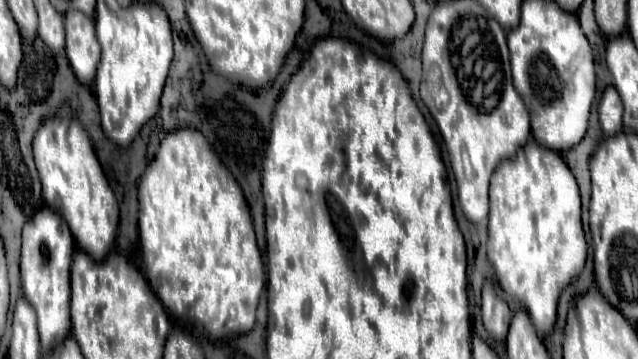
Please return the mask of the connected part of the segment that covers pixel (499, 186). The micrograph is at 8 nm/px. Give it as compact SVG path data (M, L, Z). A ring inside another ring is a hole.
M528 141L514 157L504 159L490 181L490 223L488 223L488 259L496 269L496 279L504 293L512 299L518 297L530 313L540 335L552 331L556 321L556 307L562 287L580 275L586 261L586 239L580 217L580 189L566 165L566 161L552 149Z

